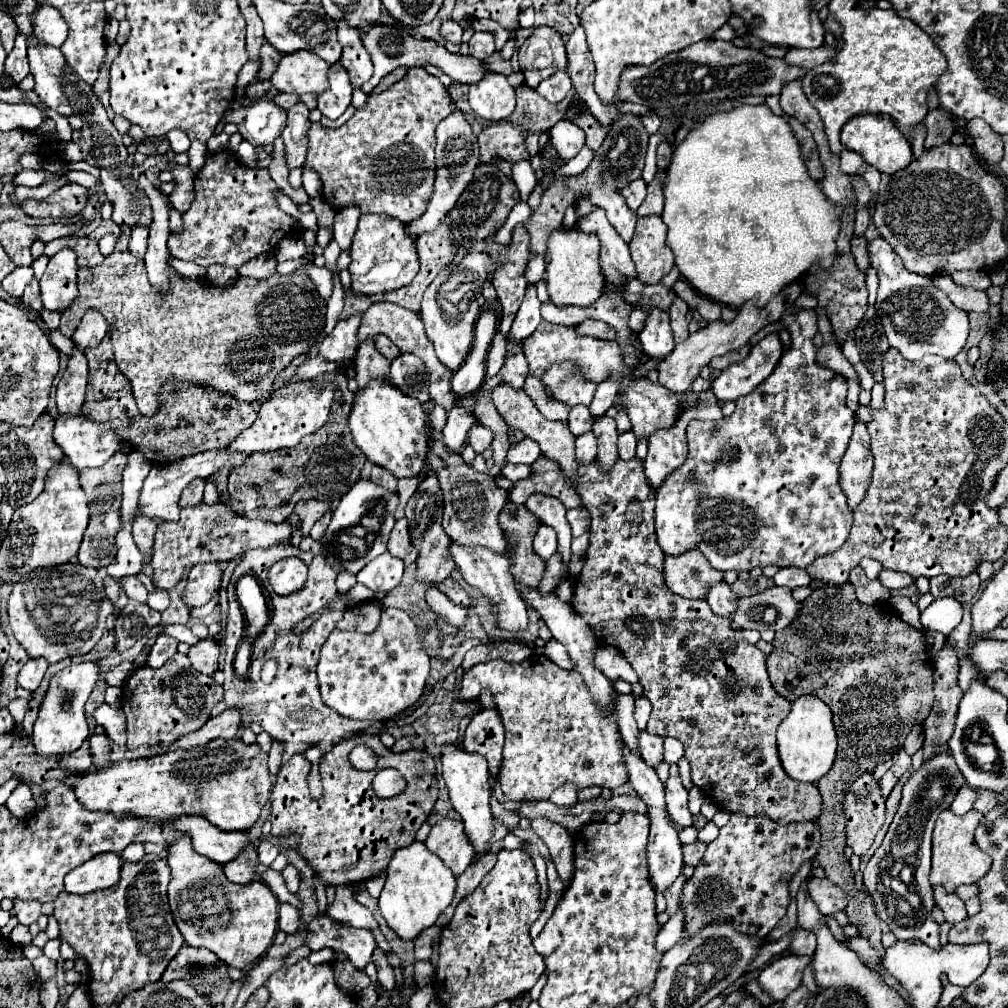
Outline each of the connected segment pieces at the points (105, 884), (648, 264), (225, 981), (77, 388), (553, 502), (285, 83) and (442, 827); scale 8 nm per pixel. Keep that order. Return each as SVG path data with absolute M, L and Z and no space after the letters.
M98 854L96 858L84 862L82 866L66 874L66 892L88 894L94 890L110 888L120 880L120 866L122 858L118 854Z
M660 216L638 220L630 242L630 254L636 264L638 278L644 284L658 284L660 278L672 270L674 254L666 246L666 226Z
M182 946L168 964L168 968L164 970L162 982L172 982L176 978L188 980L196 988L196 992L200 992L212 1006L222 1004L232 986L232 978L228 976L228 966L222 964L220 960L216 962L204 960L204 964L192 962L192 956L196 954L208 954L208 952L200 948Z
M74 344L72 354L68 358L68 366L60 378L60 384L56 386L58 414L80 416L80 408L84 404L84 392L86 392L86 376L88 376L86 356Z
M532 494L526 500L526 506L530 512L534 512L540 518L542 524L554 528L558 534L558 554L560 554L562 564L564 564L562 576L558 580L558 586L560 586L568 576L568 566L570 566L570 556L572 556L572 550L570 550L572 530L570 530L570 524L566 520L566 508L558 498L544 496L544 494Z
M296 50L292 54L282 54L270 82L278 92L292 92L298 96L306 92L320 94L328 88L326 74L328 64L322 58L308 50Z
M440 820L432 826L426 838L428 850L440 854L440 858L450 866L454 876L460 876L474 860L474 846L468 840L460 820Z

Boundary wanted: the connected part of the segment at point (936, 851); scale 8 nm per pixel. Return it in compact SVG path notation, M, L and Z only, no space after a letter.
M944 810L938 816L932 834L932 872L930 872L932 888L942 886L946 888L946 892L954 892L962 884L978 882L988 872L992 860L974 844L974 830L982 818L984 814L976 810L970 810L964 816L956 816L950 810Z

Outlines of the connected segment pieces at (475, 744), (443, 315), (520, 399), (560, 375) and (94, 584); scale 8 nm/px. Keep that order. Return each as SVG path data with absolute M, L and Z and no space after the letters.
M480 710L474 714L463 736L462 746L468 752L480 752L490 766L490 774L498 774L504 744L504 728L496 710Z
M468 252L460 262L446 264L438 272L434 282L428 286L428 290L424 292L420 318L424 322L426 336L434 344L438 360L444 366L448 366L450 370L456 370L464 362L464 358L472 346L472 330L474 330L474 322L478 318L476 298L480 296L482 284L488 280L486 268L490 264L492 264L492 258L488 254Z
M500 382L492 388L492 402L510 428L518 428L524 432L524 436L536 440L542 454L560 464L564 478L582 498L582 506L592 518L590 548L574 588L572 606L590 624L598 642L618 648L638 674L644 696L652 704L646 732L672 736L684 744L684 756L692 766L692 782L722 810L742 812L746 816L766 812L774 822L780 824L814 820L822 806L816 784L792 780L784 772L778 758L776 726L788 716L790 702L772 688L766 672L766 656L754 644L748 644L742 632L732 628L728 618L716 616L708 602L682 598L664 586L664 552L656 540L654 490L644 474L644 462L636 456L630 460L618 458L608 472L600 472L596 460L588 464L576 462L574 434L568 430L568 424L544 418L524 390Z
M554 366L542 378L542 384L552 392L556 400L566 402L570 406L576 406L576 404L588 406L596 390L596 384L580 378L572 370L572 366Z
M60 564L36 570L16 584L8 596L8 620L16 640L30 658L46 658L50 664L66 656L86 654L100 640L106 618L114 612L106 598L98 570L80 564Z

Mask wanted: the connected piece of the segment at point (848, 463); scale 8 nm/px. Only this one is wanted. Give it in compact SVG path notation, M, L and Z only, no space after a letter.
M856 420L848 450L840 462L840 488L844 490L850 508L856 508L856 504L860 504L860 500L864 498L870 474L872 454L868 450L868 432L864 422Z

